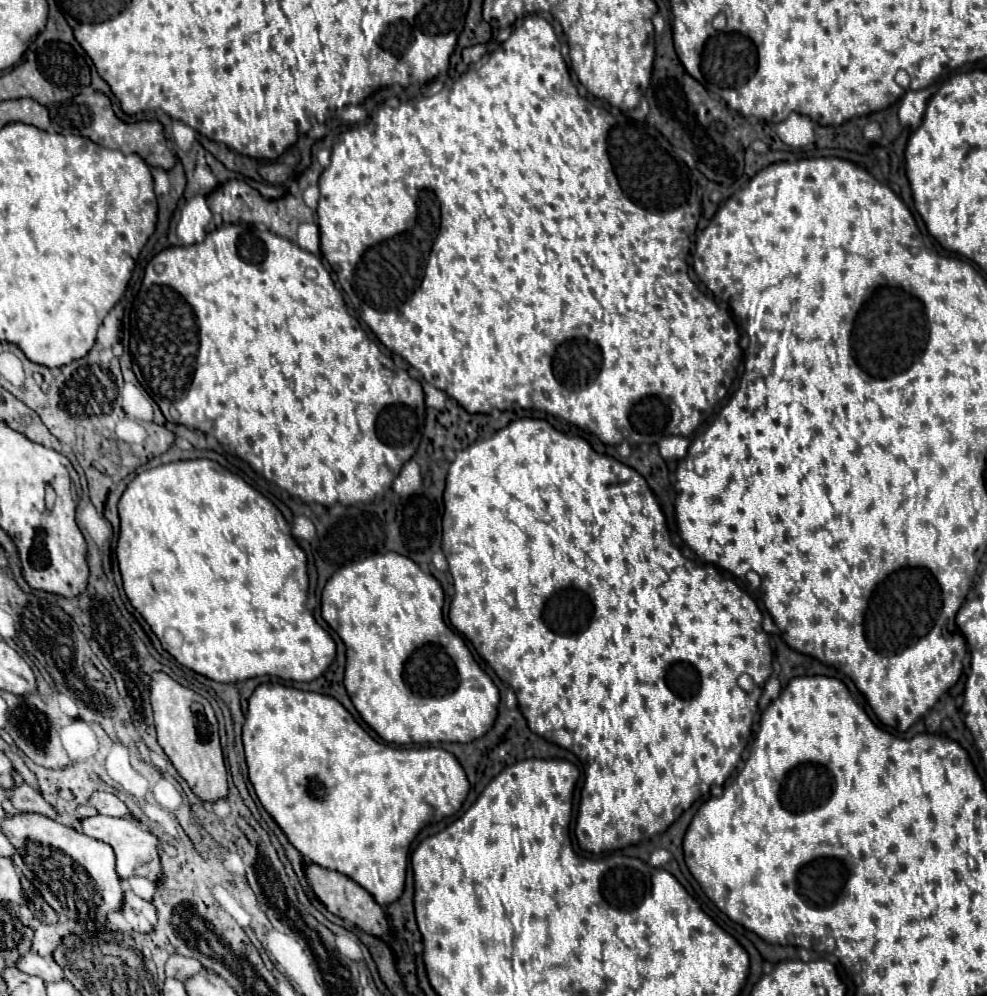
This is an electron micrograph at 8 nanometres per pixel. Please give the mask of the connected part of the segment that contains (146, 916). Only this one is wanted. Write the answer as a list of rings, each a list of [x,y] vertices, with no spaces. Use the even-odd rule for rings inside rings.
[[[123,884],[123,908],[119,910],[125,920],[131,924],[135,932],[149,932],[157,922],[155,906],[131,892],[129,886]]]

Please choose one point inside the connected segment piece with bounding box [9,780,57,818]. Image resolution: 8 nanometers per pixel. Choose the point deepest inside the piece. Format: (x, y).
(25, 799)

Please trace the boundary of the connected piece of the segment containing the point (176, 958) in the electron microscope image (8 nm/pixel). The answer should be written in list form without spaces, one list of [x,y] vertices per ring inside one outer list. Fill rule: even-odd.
[[[171,954],[165,964],[165,974],[171,978],[177,978],[177,980],[185,980],[201,970],[203,970],[203,966],[195,958],[187,958],[187,956],[179,956],[179,954]]]

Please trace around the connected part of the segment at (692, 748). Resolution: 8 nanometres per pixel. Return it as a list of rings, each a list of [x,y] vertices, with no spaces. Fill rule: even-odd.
[[[515,420],[491,438],[459,450],[447,472],[443,502],[441,548],[449,562],[455,586],[455,596],[449,606],[449,622],[475,646],[477,654],[495,670],[495,674],[515,690],[519,708],[531,732],[571,750],[585,764],[585,784],[575,824],[579,848],[591,854],[603,854],[665,832],[695,800],[709,794],[713,782],[721,786],[731,776],[749,742],[759,690],[771,674],[769,638],[761,626],[763,616],[753,598],[733,580],[725,580],[717,568],[685,558],[681,550],[671,544],[665,516],[645,478],[637,470],[597,454],[583,438],[567,438],[545,420]],[[741,674],[749,674],[757,684],[751,694],[737,686]]]

